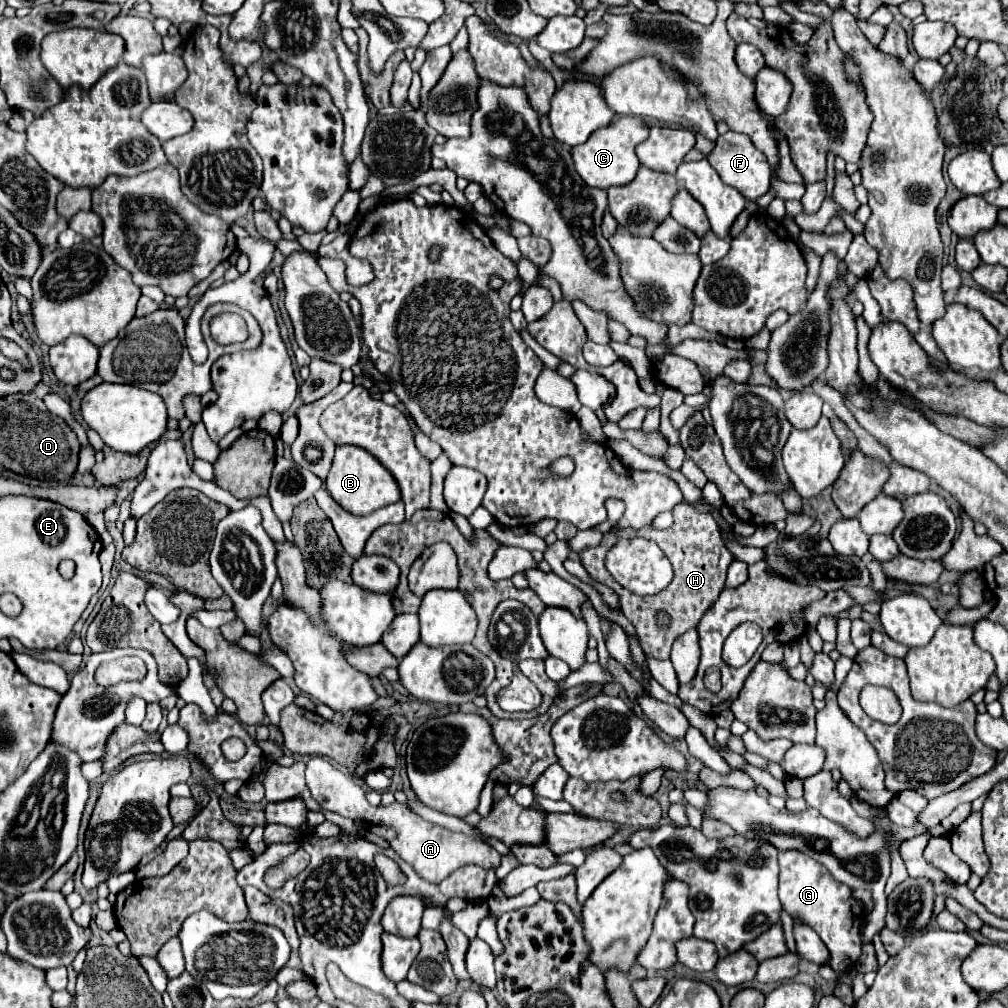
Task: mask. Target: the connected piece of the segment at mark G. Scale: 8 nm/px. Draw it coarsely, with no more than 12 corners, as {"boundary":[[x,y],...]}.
{"boundary":[[780,851],[780,903],[834,971],[862,955],[862,907],[826,867]]}

